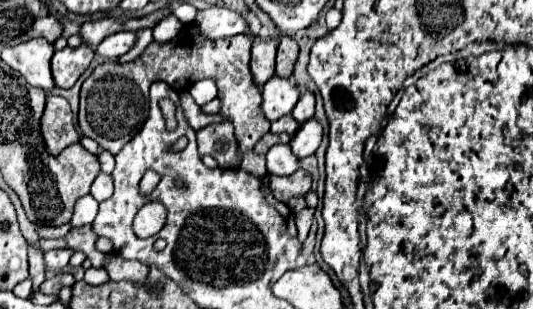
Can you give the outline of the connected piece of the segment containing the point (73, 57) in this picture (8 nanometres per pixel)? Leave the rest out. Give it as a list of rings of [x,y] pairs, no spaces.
[[[78,46],[78,48],[62,48],[54,52],[52,58],[52,76],[56,86],[60,88],[72,88],[76,80],[84,74],[84,70],[90,66],[94,58],[94,50],[88,46]]]

